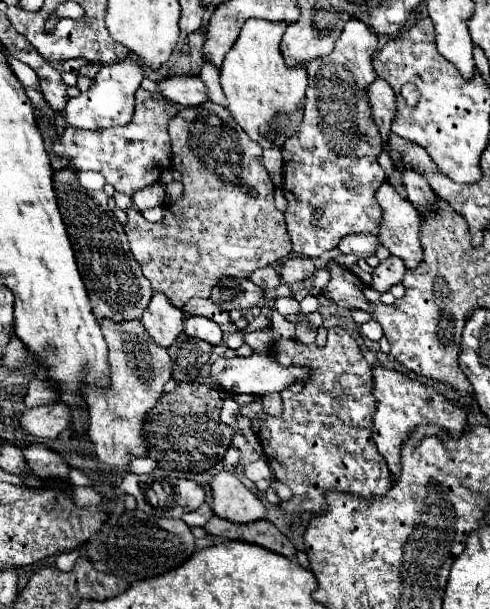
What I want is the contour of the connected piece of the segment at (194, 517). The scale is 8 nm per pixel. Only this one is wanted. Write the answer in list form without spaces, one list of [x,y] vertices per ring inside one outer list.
[[[201,504],[195,512],[187,512],[187,516],[183,516],[183,522],[189,526],[203,526],[211,516],[213,510],[209,508],[209,504]]]

